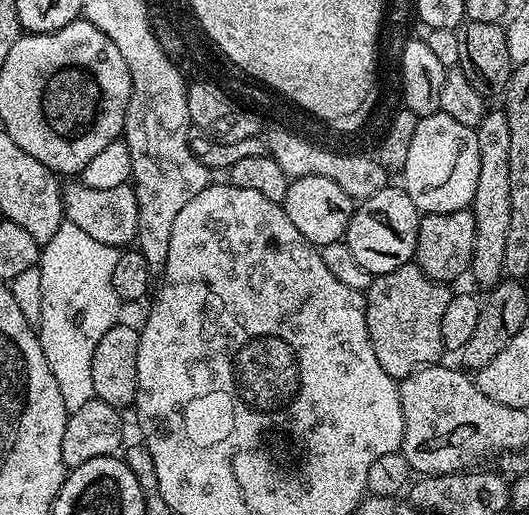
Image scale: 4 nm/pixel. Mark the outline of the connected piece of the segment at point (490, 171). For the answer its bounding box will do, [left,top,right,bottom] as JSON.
[471,108,511,287]

